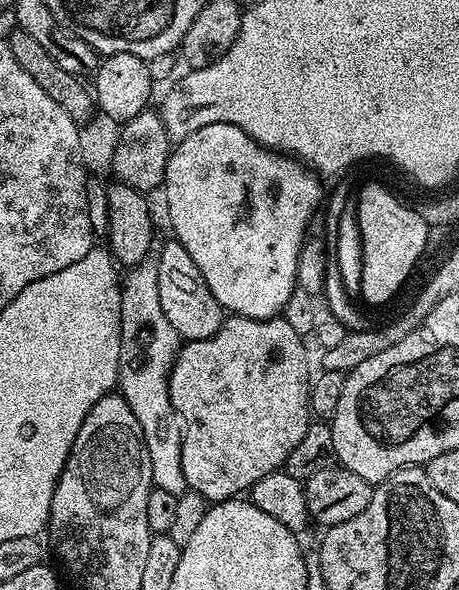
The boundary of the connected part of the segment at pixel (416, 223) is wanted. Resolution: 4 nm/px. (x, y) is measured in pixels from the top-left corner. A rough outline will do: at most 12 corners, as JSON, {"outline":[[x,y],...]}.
{"outline":[[382,184],[356,192],[361,299],[423,259],[432,228]]}

